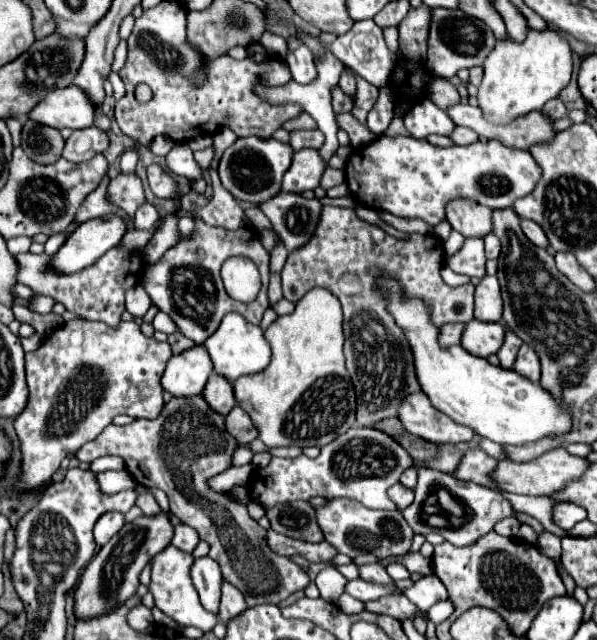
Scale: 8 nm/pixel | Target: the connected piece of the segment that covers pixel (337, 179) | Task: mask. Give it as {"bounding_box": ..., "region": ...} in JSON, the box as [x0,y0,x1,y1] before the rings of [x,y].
{"bounding_box":[320,168,344,188],"region":[[[326,168],[326,172],[324,172],[324,176],[322,176],[322,182],[320,182],[320,186],[322,188],[332,188],[332,186],[338,186],[338,184],[342,184],[344,182],[344,172],[342,170],[336,170],[336,168]]]}

